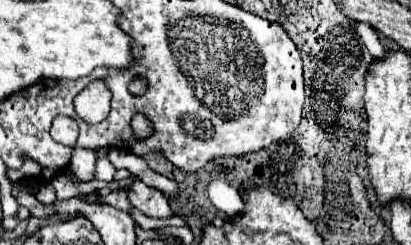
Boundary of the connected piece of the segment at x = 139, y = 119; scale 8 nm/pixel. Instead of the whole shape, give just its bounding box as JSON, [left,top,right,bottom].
[132,114,152,138]

